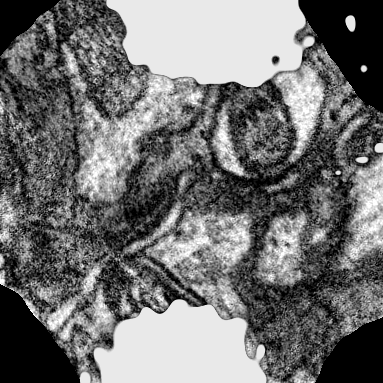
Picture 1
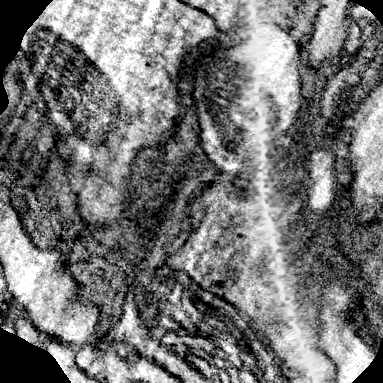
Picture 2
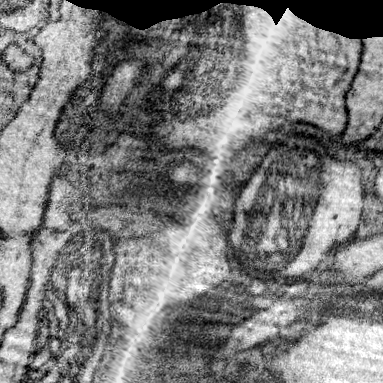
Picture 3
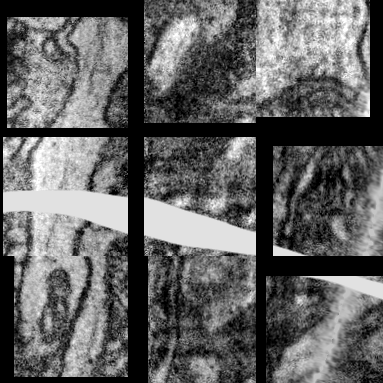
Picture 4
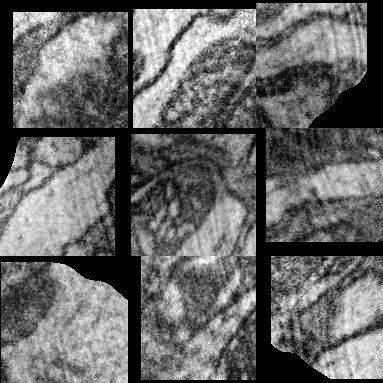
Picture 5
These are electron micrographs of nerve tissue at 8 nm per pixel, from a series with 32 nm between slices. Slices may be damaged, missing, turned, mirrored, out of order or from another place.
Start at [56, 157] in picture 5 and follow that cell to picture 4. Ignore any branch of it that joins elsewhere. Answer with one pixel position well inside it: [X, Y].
[48, 95]

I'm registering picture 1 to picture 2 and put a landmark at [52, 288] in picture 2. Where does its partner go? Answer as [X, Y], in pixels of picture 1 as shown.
[34, 246]

